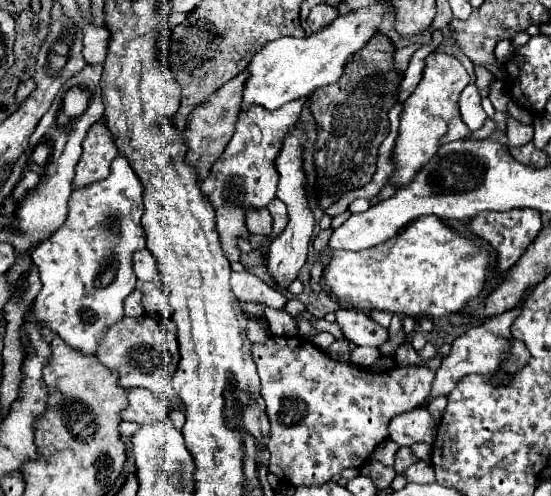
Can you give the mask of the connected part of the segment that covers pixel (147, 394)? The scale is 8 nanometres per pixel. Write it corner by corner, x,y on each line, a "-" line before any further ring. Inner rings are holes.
130,389
128,391
128,409
122,411
124,421
136,421
136,423
156,423
164,421
172,407
164,403
162,399
156,399
152,391
148,389

